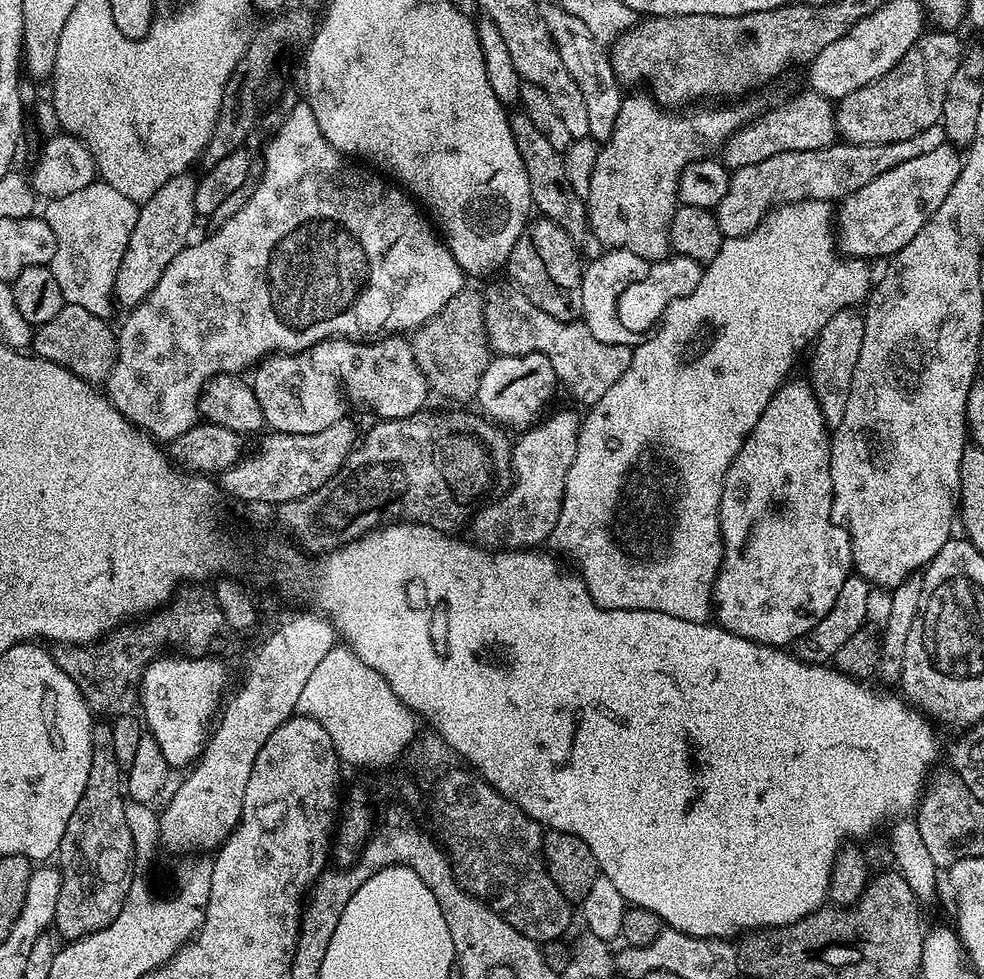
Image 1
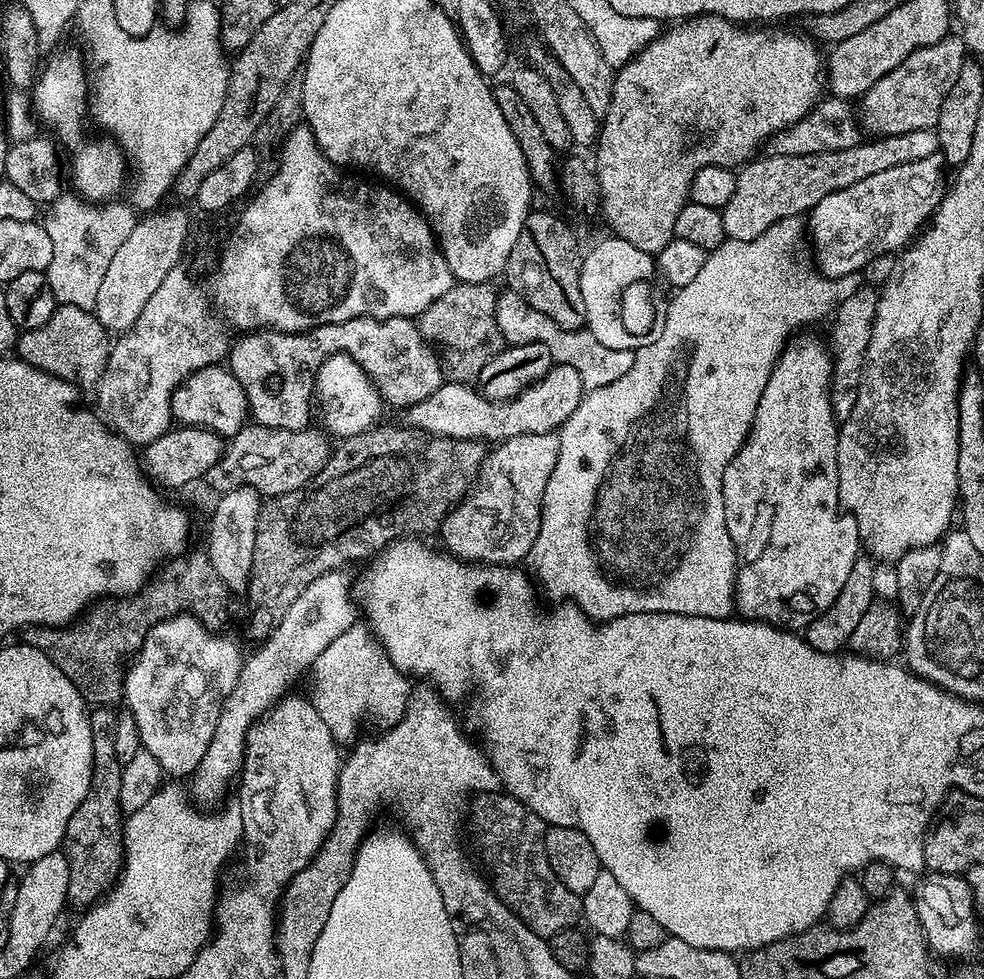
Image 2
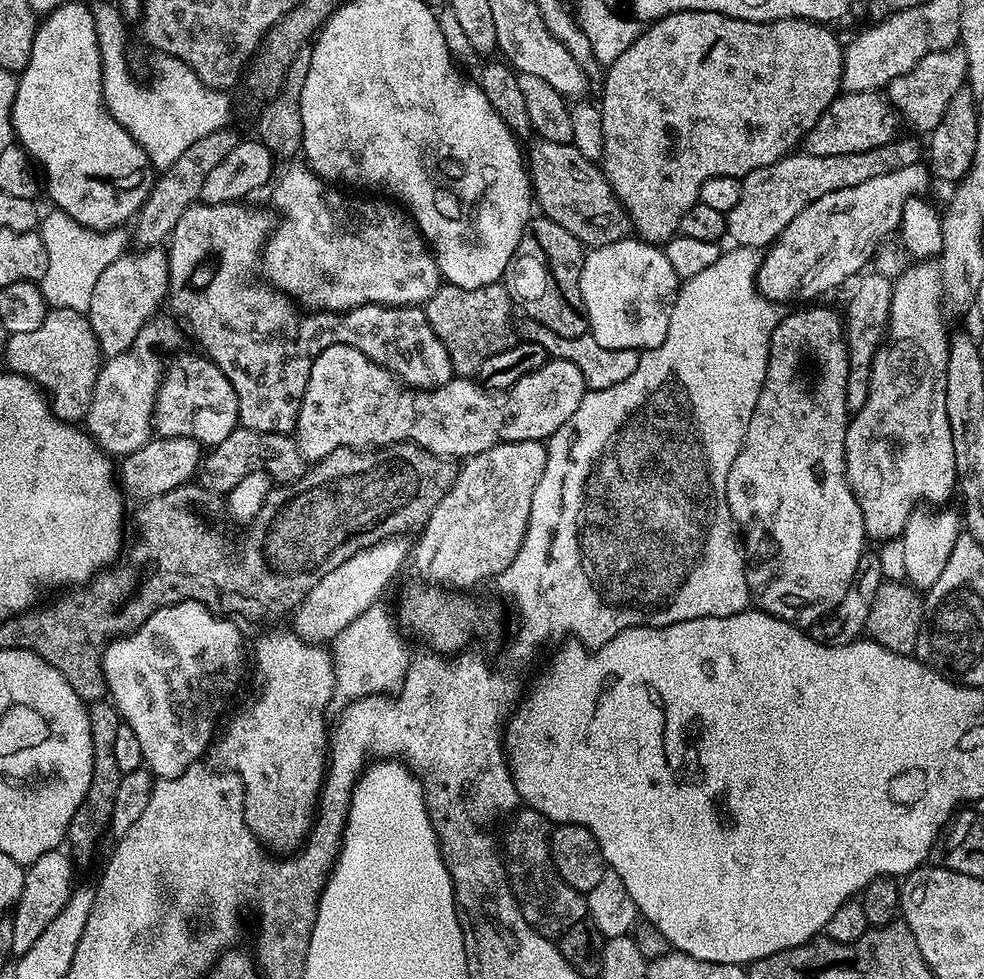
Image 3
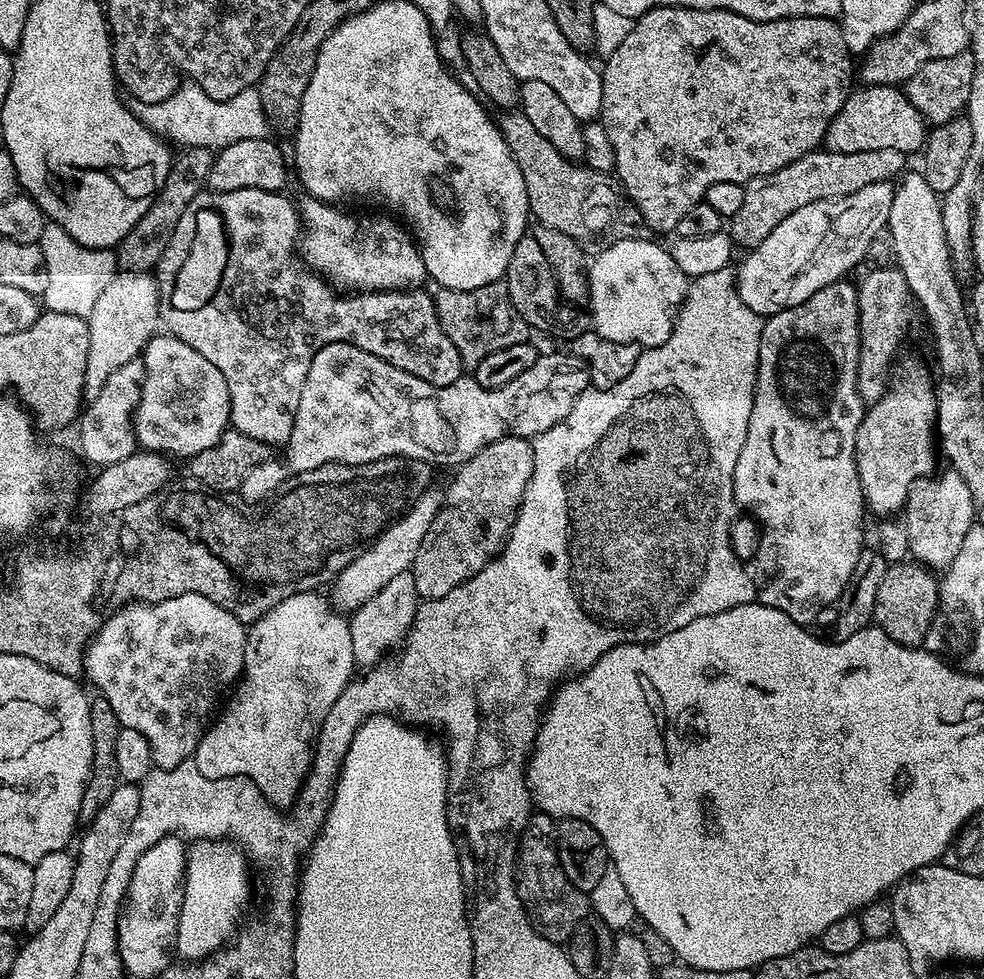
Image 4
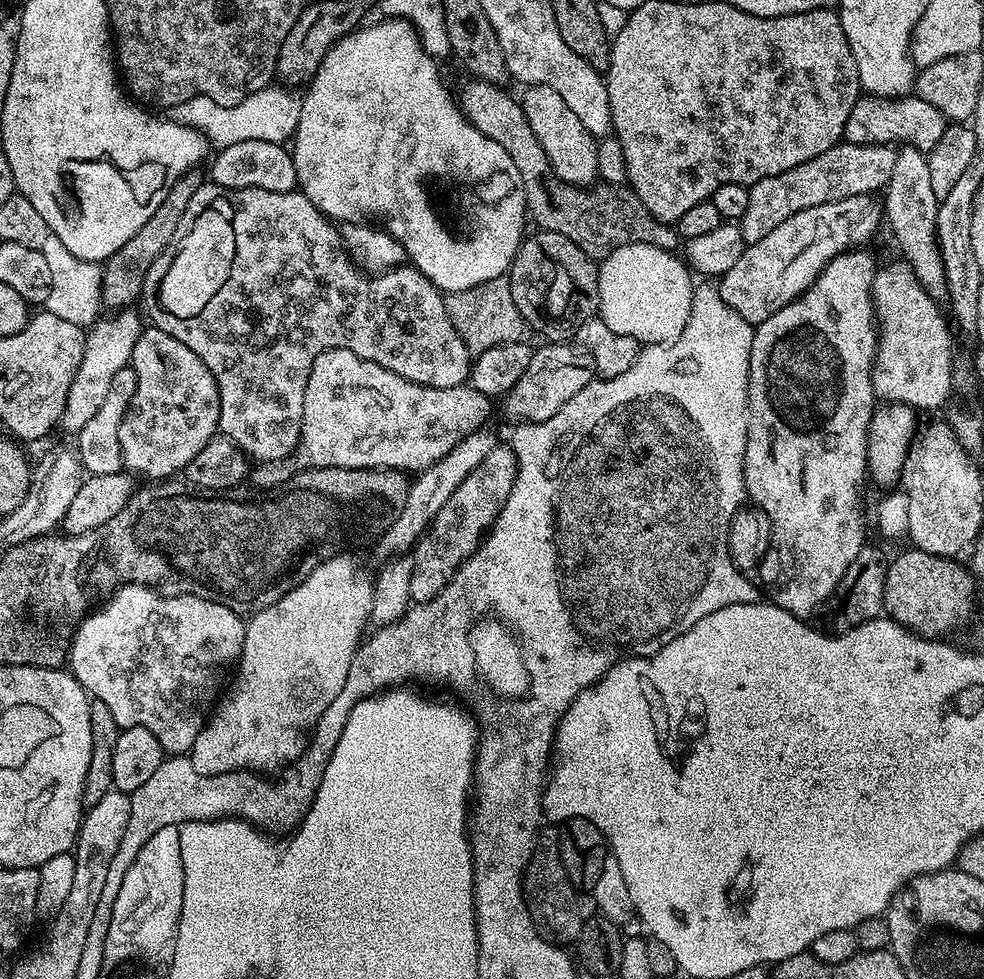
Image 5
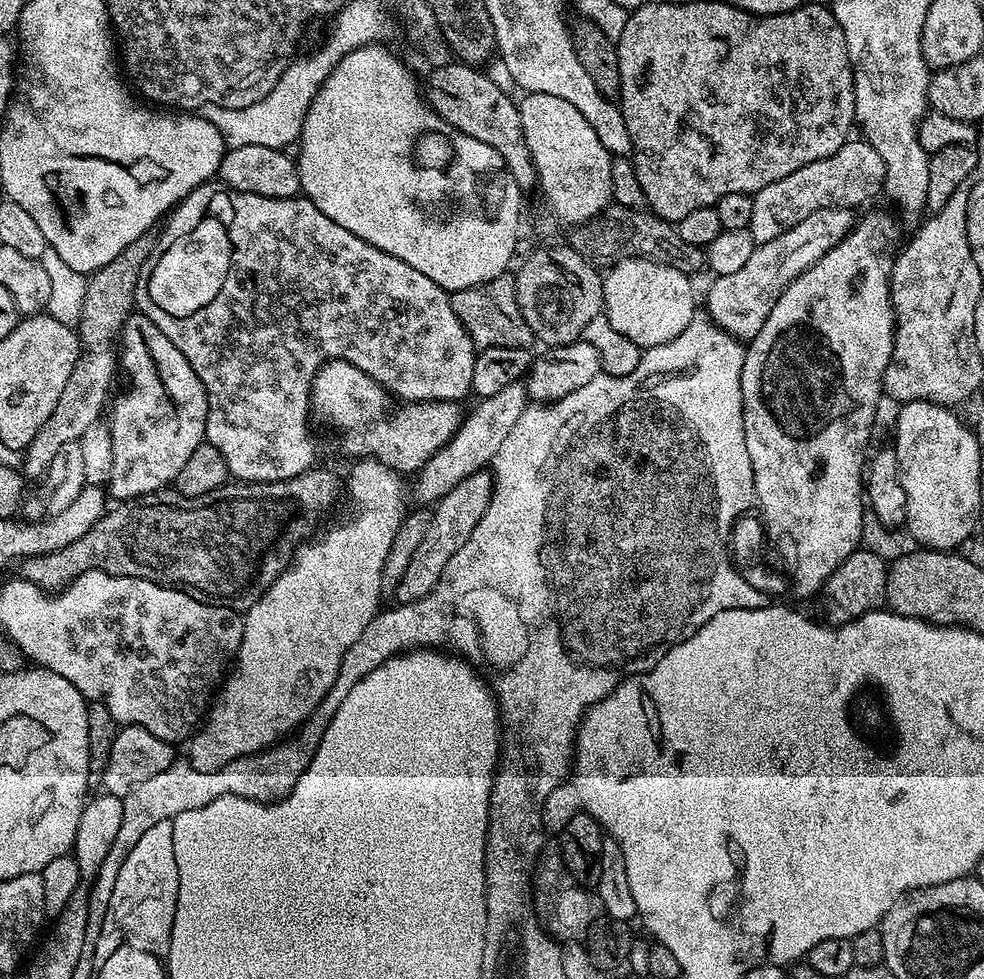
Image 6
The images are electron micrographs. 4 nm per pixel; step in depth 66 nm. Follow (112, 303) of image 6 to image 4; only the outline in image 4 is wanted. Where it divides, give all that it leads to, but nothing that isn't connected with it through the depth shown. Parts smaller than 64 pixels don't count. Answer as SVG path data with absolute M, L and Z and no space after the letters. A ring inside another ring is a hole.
M186 148L173 159L170 174L166 174L166 182L162 182L150 210L146 210L146 214L138 218L130 234L126 234L126 238L122 238L115 249L117 265L123 271L151 273L155 269L174 230L178 230L182 214L186 214L186 206L194 202L197 194L205 191L213 159L214 152L211 148Z

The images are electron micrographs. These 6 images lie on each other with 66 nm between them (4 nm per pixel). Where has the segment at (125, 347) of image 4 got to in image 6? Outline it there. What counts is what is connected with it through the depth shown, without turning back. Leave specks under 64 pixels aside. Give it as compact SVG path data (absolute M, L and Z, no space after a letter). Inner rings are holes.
M88 350L81 355L74 366L74 371L70 373L70 382L66 382L62 395L58 397L58 406L54 406L54 414L46 418L42 430L34 434L34 438L23 453L25 456L22 472L27 479L29 476L33 482L36 482L43 478L48 472L50 462L58 454L58 449L66 446L66 442L80 441L82 434L86 434L86 430L90 430L90 426L94 426L105 415L106 405L110 400L108 390L112 386L112 374L115 371L117 373L118 370L117 357L113 353L111 356L109 352L108 350Z

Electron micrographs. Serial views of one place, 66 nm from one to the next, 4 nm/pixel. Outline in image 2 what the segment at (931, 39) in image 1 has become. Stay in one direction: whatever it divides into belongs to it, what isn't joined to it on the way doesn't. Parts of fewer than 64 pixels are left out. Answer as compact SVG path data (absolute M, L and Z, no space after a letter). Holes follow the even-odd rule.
M959 34L943 36L934 46L922 46L910 54L890 74L878 78L870 90L858 100L858 119L861 129L873 137L906 134L910 130L935 129L938 110L946 102L946 94L958 82L958 70L966 62L964 39Z

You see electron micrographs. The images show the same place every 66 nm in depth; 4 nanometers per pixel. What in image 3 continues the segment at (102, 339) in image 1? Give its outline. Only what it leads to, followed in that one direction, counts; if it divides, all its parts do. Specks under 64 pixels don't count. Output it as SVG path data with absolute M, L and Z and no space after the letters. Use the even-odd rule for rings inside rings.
M53 308L42 326L27 334L11 334L2 346L7 371L32 380L50 397L52 413L68 424L83 421L90 410L94 382L100 373L102 353L87 315L78 310Z

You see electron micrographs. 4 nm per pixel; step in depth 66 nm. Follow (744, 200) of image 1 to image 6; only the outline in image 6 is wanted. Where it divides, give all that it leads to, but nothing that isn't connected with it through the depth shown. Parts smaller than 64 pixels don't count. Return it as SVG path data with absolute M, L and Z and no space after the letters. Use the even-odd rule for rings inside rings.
M849 138L837 152L830 154L830 158L810 162L810 166L802 166L802 170L794 170L794 174L786 174L786 178L778 178L778 182L770 182L770 186L762 186L762 190L755 192L748 232L756 245L765 244L770 238L786 234L786 230L798 226L802 218L810 218L810 214L818 210L859 209L859 204L881 195L885 174L882 154L863 138Z

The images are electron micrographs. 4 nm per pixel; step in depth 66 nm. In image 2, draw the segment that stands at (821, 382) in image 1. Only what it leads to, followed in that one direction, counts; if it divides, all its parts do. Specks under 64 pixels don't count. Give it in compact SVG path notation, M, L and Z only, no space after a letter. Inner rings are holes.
M865 287L846 298L836 307L832 324L832 340L830 336L830 351L832 354L832 409L837 421L843 422L850 418L850 410L854 410L858 398L860 375L864 369L866 350L872 333L872 323L876 313L877 289Z

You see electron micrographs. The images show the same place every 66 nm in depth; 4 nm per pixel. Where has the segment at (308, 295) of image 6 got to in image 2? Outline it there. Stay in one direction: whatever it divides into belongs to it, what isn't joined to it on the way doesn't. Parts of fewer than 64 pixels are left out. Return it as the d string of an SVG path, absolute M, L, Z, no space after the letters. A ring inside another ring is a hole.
M359 316L346 322L327 324L308 332L274 332L252 330L228 349L226 367L246 390L246 402L251 419L262 426L278 430L305 430L308 415L314 412L316 372L334 354L346 354L362 366L372 379L385 405L401 410L413 408L422 398L430 398L446 377L440 367L436 349L422 338L415 319L399 316L375 320Z

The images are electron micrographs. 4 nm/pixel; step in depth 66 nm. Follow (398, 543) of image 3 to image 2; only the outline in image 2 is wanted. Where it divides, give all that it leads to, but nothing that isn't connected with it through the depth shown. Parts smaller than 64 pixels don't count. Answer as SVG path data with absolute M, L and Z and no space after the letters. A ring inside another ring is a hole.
M347 571L327 572L310 586L306 586L294 598L294 603L286 614L282 614L282 622L274 626L274 630L259 645L260 648L252 657L245 659L240 665L238 682L234 682L234 690L230 690L230 698L222 706L222 714L218 714L218 726L214 726L214 738L210 738L210 746L206 746L206 754L190 777L190 796L197 805L216 806L225 799L228 787L233 787L244 766L244 751L248 741L248 731L262 719L278 701L289 695L292 683L300 675L307 673L316 663L318 654L338 638L352 624L357 623L358 608L352 605L352 596L348 593Z

